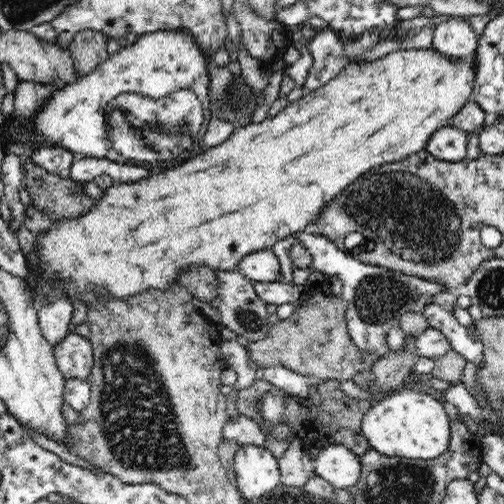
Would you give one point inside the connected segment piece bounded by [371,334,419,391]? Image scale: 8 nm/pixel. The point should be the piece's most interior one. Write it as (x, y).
(390, 368)

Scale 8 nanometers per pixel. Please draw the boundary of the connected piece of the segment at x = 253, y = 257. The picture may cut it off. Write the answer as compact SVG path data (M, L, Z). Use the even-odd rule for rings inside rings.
M272 249L248 253L240 262L240 268L246 273L250 282L277 282L281 271L277 256Z

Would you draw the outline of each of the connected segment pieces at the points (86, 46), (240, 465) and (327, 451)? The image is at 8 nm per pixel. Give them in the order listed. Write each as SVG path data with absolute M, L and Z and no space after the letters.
M79 30L67 46L80 76L94 71L111 55L106 51L108 36L98 30Z
M240 446L234 458L234 470L235 487L246 503L257 501L281 484L279 462L264 446Z
M343 444L323 447L314 461L315 475L322 477L336 488L350 490L361 480L360 456Z

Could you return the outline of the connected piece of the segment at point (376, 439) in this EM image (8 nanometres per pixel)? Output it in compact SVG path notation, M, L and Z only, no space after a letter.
M402 389L395 395L372 403L362 415L361 434L369 446L380 454L389 457L402 457L411 460L429 461L438 458L450 442L450 421L444 406L436 398L427 393L420 393L416 389Z

